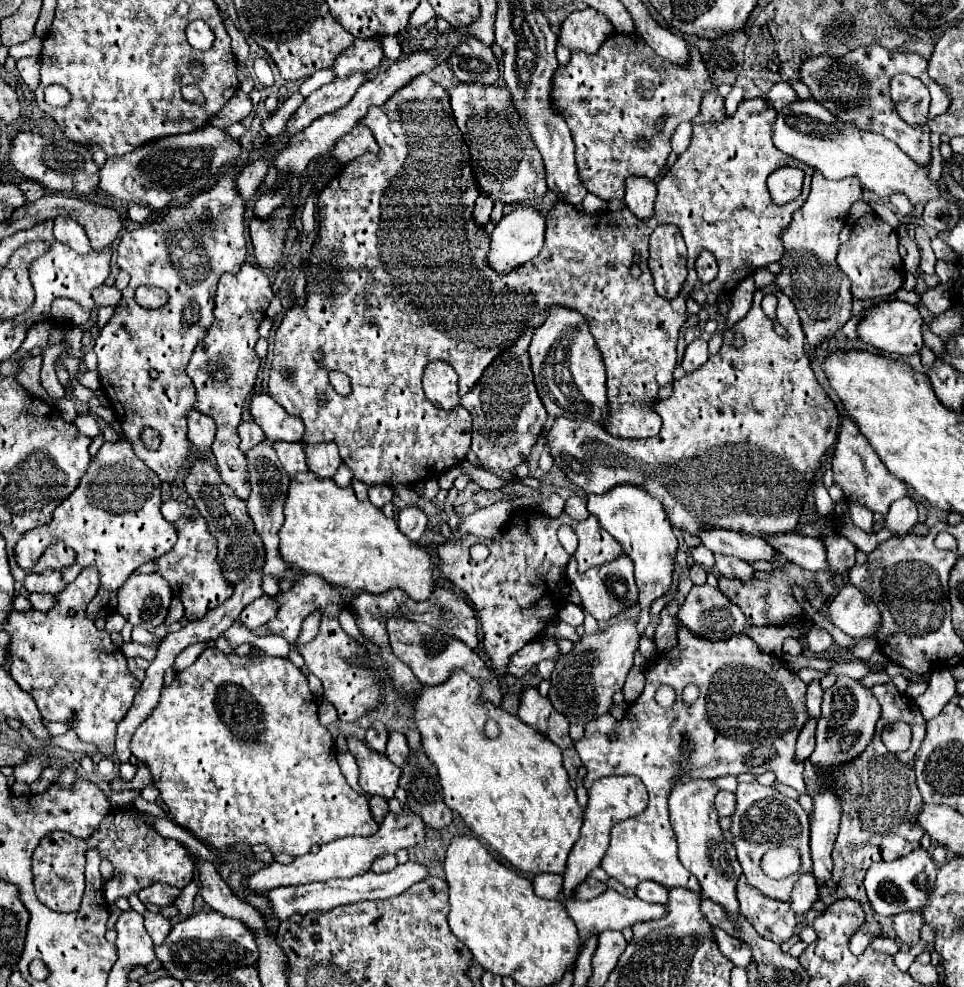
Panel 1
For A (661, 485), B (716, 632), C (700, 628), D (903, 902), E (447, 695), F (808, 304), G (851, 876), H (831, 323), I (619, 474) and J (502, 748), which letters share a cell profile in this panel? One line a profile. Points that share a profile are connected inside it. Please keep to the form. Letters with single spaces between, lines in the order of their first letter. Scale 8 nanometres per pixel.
A I
B C
D
E J
F H
G

